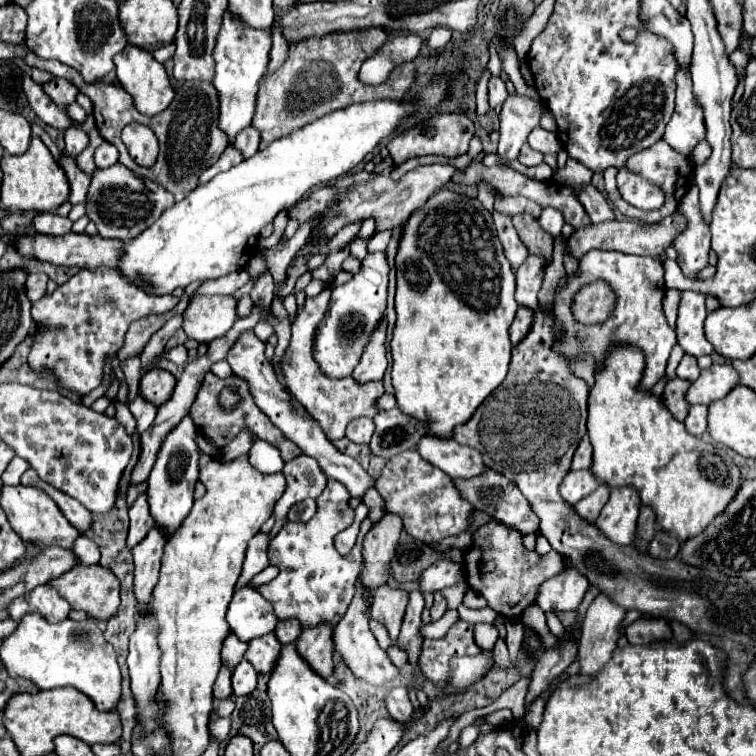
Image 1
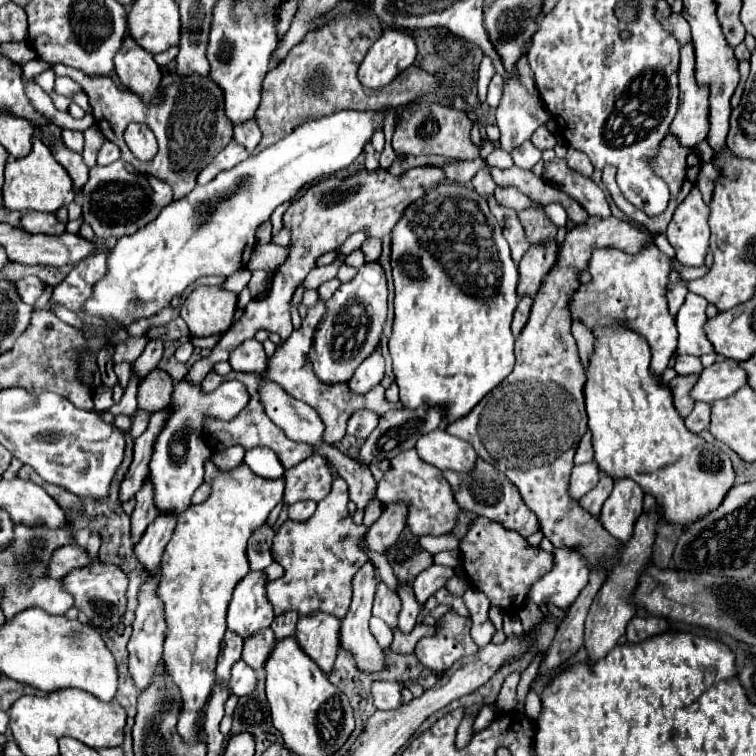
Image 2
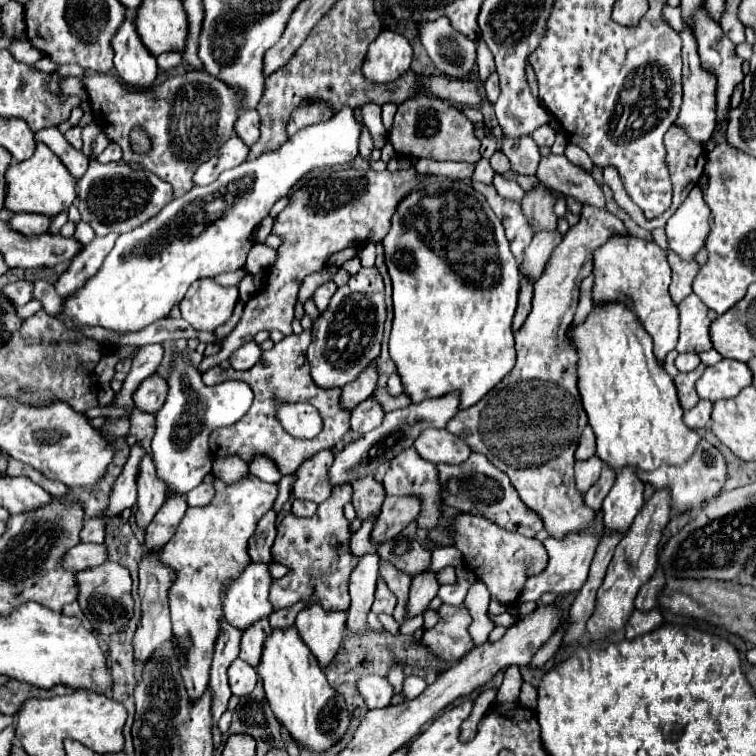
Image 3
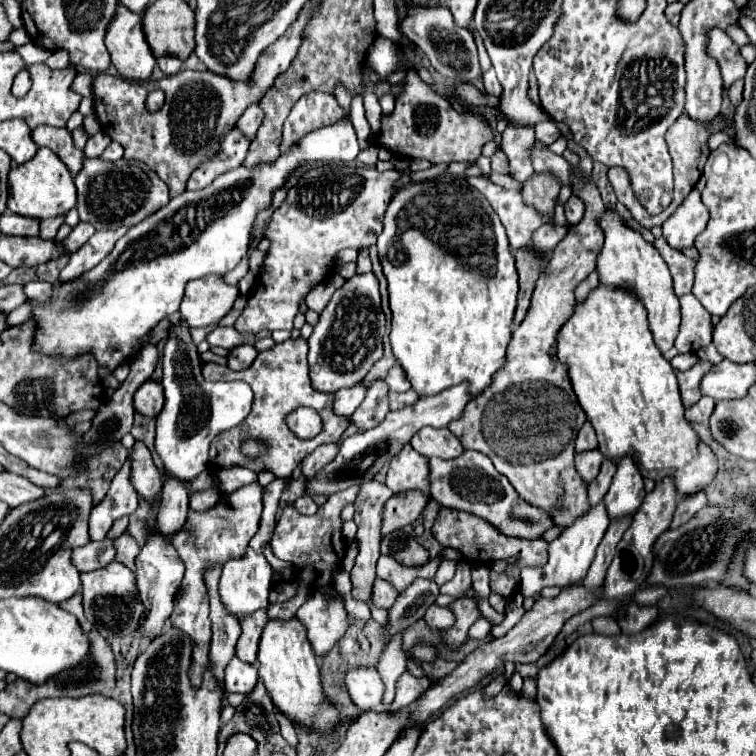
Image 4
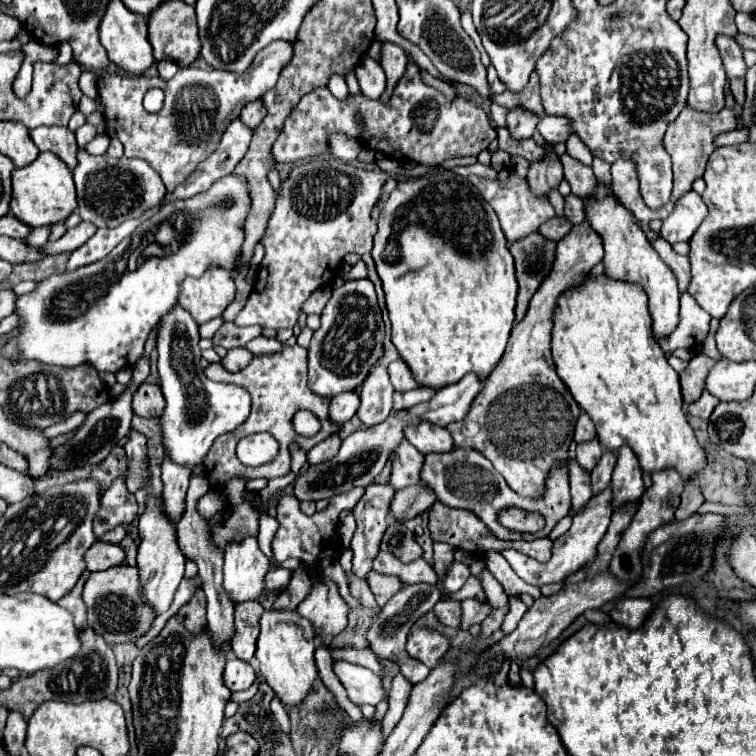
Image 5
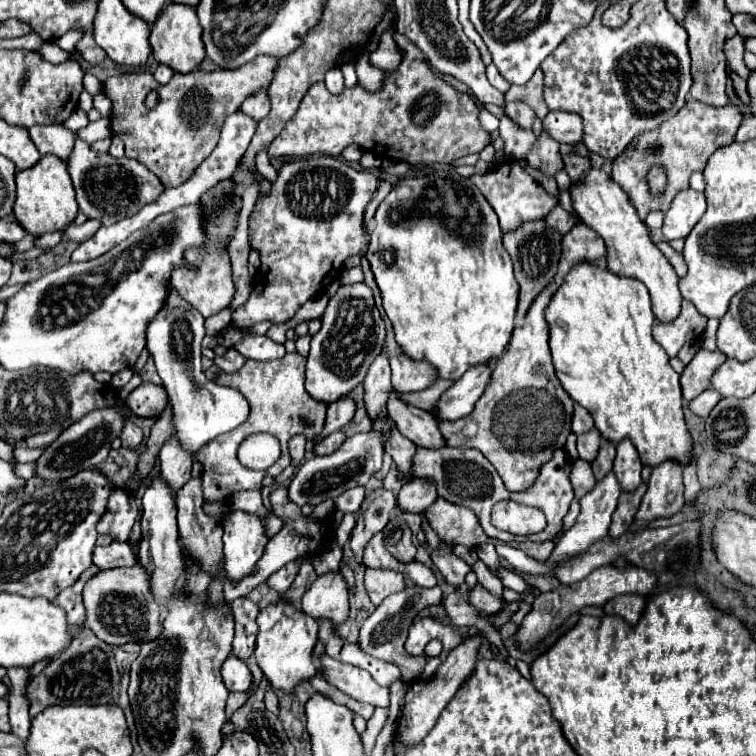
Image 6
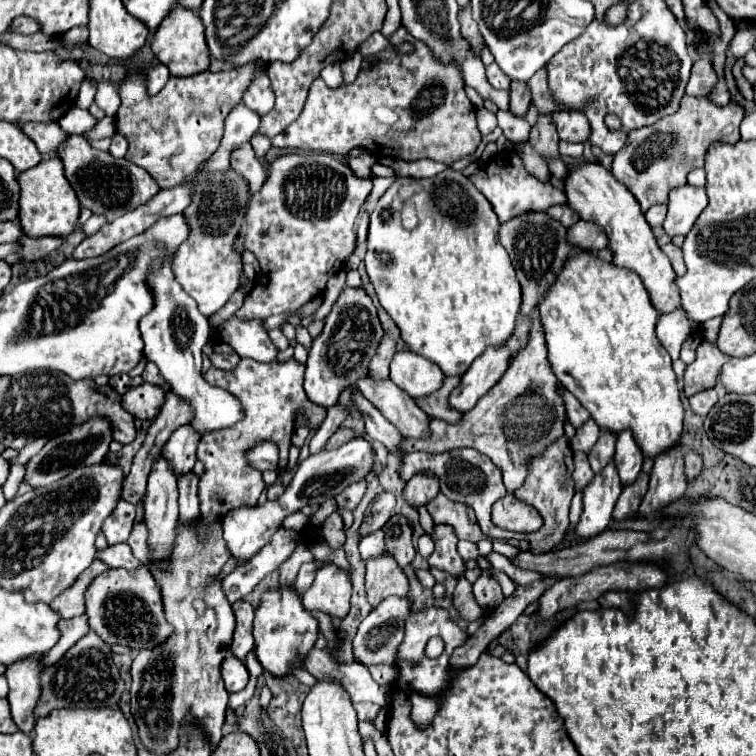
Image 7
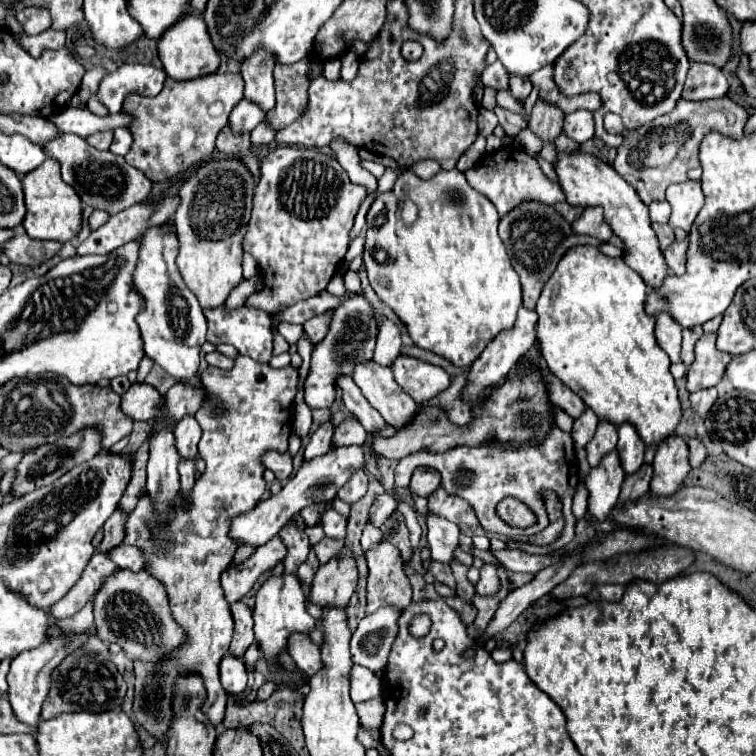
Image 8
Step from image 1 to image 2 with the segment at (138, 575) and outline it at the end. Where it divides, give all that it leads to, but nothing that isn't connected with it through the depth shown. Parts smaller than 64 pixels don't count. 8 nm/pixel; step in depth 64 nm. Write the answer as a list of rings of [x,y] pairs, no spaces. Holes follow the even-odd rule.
[[[158,514],[158,518],[154,520],[154,524],[150,524],[150,528],[146,528],[144,536],[136,544],[136,548],[134,548],[136,556],[138,556],[140,564],[144,566],[144,570],[148,574],[154,574],[156,568],[160,566],[162,552],[164,552],[166,544],[170,542],[172,532],[176,528],[176,518],[178,516]]]

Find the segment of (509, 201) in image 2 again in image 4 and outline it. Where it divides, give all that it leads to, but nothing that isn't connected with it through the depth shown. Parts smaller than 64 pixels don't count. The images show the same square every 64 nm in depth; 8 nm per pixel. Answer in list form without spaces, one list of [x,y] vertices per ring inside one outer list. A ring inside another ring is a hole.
[[[490,172],[490,180],[494,182],[494,184],[500,184],[502,188],[512,188],[512,190],[518,190],[518,188],[522,188],[522,184],[520,182],[514,182],[508,174],[498,174],[498,172]]]

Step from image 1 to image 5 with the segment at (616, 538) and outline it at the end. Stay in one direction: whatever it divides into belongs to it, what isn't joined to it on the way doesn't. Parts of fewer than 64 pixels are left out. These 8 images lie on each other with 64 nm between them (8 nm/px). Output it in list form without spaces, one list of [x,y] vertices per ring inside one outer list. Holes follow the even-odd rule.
[[[622,446],[618,450],[618,462],[612,474],[612,490],[614,508],[620,508],[624,502],[636,502],[644,494],[642,468],[630,446]]]

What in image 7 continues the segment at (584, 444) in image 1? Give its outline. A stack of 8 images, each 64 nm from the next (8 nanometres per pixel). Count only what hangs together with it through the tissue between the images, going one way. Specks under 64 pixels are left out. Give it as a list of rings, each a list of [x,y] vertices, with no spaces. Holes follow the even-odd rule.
[[[560,388],[560,396],[562,396],[564,404],[566,404],[566,416],[568,416],[568,420],[572,422],[572,426],[574,426],[574,428],[582,426],[582,424],[590,418],[590,412],[588,412],[566,388]]]

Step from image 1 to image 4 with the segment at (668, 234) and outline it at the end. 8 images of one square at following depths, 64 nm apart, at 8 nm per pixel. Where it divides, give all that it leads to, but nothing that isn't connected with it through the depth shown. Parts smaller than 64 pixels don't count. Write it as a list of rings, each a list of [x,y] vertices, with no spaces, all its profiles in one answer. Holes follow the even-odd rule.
[[[572,174],[570,182],[572,192],[586,204],[586,214],[582,222],[568,228],[566,238],[550,254],[550,260],[536,282],[528,314],[512,332],[506,350],[506,364],[494,374],[490,388],[472,398],[462,418],[448,426],[466,450],[486,454],[496,470],[510,480],[520,498],[548,510],[556,526],[570,526],[590,508],[588,486],[582,476],[578,476],[574,464],[574,440],[578,432],[576,418],[582,408],[572,390],[566,366],[556,358],[556,336],[574,308],[574,288],[596,268],[596,258],[604,242],[604,234],[598,226],[598,216],[604,212],[604,204],[594,180]],[[508,396],[518,396],[518,428],[516,400]],[[486,404],[490,404],[490,424],[486,420],[486,436],[482,436]],[[558,504],[562,506],[560,510],[556,510]]]

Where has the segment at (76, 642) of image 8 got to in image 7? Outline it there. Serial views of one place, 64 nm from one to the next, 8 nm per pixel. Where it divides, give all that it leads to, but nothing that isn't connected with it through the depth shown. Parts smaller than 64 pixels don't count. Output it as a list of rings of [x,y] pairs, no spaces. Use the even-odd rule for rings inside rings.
[[[34,656],[34,660],[18,660],[18,664],[10,664],[6,670],[12,718],[18,724],[18,728],[26,734],[30,734],[36,724],[34,708],[38,704],[38,696],[42,694],[40,686],[42,672],[44,672],[42,656]]]

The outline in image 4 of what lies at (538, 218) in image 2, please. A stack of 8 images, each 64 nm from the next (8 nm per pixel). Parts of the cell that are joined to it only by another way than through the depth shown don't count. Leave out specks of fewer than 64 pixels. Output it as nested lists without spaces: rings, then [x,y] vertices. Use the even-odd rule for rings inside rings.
[[[534,172],[534,176],[524,182],[524,202],[548,216],[554,216],[554,200],[558,198],[558,192],[560,180],[550,172]]]

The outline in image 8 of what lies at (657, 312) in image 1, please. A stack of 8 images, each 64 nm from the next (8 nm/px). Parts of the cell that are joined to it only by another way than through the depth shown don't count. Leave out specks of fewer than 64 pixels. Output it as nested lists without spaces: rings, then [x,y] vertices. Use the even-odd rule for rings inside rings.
[[[576,150],[572,154],[556,152],[554,170],[558,176],[558,184],[566,194],[568,204],[582,206],[582,208],[602,206],[604,220],[610,224],[612,232],[620,236],[626,244],[626,254],[624,254],[626,264],[630,264],[630,268],[634,268],[644,278],[648,288],[660,286],[662,280],[668,276],[668,266],[658,248],[658,238],[650,226],[648,206],[640,200],[638,192],[634,192],[634,188],[610,164],[582,150]]]

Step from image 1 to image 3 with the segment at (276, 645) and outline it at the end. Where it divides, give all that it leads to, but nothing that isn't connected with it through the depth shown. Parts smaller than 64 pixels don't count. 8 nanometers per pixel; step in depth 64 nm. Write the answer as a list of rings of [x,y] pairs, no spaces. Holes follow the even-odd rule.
[[[258,620],[258,624],[250,624],[250,628],[246,628],[246,632],[242,634],[242,642],[240,642],[240,658],[244,662],[248,662],[254,668],[260,664],[264,640],[270,634],[270,630],[272,628],[268,620]]]

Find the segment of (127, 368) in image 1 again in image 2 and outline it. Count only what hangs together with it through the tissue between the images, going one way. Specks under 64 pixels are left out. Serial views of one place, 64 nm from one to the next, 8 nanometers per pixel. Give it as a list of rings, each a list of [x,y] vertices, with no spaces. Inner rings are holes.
[[[132,376],[130,378],[130,384],[128,384],[128,388],[124,390],[124,396],[122,396],[122,400],[120,400],[120,404],[114,404],[108,412],[112,414],[112,416],[118,416],[118,414],[124,414],[124,416],[132,416],[134,412],[136,412],[136,390],[138,390],[138,382],[140,382],[140,378],[136,378],[136,376]]]

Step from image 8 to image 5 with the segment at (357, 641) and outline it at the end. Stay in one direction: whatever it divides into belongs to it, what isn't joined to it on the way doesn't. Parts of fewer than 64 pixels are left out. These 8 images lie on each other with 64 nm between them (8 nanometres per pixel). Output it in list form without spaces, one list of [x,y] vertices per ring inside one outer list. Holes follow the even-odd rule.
[[[414,584],[414,586],[402,586],[402,590],[390,598],[386,602],[386,606],[376,614],[374,618],[374,624],[366,630],[366,640],[370,642],[370,650],[378,656],[378,658],[386,658],[386,660],[392,660],[394,664],[400,666],[402,670],[402,676],[406,676],[406,680],[410,680],[412,684],[424,680],[430,670],[416,658],[408,656],[408,652],[404,650],[404,644],[406,644],[406,636],[410,632],[410,628],[414,626],[414,622],[424,616],[428,610],[434,608],[434,604],[442,598],[440,590],[436,586],[430,586],[430,584]]]

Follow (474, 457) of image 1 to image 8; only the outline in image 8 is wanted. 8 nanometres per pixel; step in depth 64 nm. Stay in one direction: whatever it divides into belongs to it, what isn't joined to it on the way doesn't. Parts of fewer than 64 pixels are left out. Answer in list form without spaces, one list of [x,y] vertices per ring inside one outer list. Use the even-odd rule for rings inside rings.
[[[362,360],[354,366],[354,382],[362,390],[364,398],[382,414],[392,426],[404,426],[416,414],[416,402],[402,392],[390,366],[382,366],[374,360]]]

